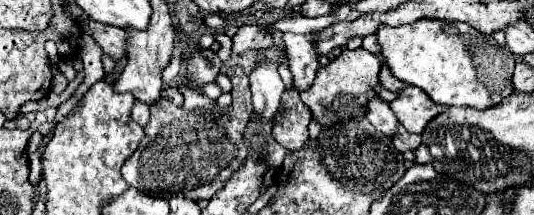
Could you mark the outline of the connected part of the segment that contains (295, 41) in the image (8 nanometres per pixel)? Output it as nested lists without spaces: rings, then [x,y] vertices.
[[[290,32],[284,34],[286,58],[294,74],[294,88],[298,92],[302,92],[312,84],[314,74],[320,68],[316,40],[318,40],[316,34],[290,34]]]

